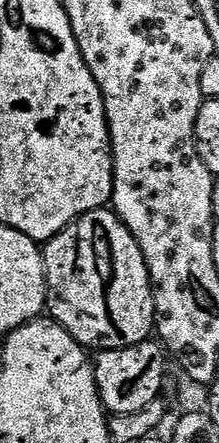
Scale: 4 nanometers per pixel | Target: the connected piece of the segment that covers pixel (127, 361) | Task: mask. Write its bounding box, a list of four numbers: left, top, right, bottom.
[93,340,168,414]

